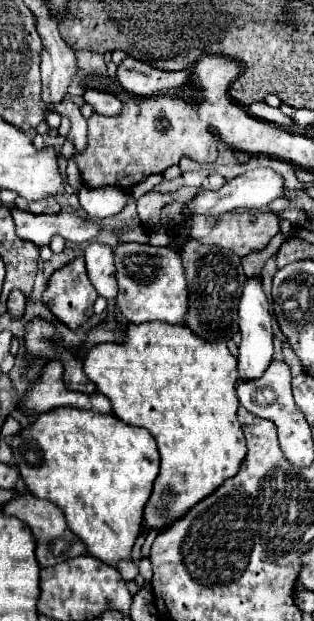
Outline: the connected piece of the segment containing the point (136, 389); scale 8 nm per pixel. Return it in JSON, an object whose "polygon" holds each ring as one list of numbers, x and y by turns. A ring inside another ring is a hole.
{"polygon":[[129,324,123,344,99,344,89,348,83,360,83,370,97,386,97,392,109,398,111,410,119,420,147,428,157,440,161,470,145,504,139,536,151,530,163,532,173,522,181,520,193,504,207,498,227,478,233,478,239,472,247,446,243,428,237,420,237,362,227,350,227,344,203,344,203,340,197,340,197,336,193,336,193,332,189,332,183,324]]}

